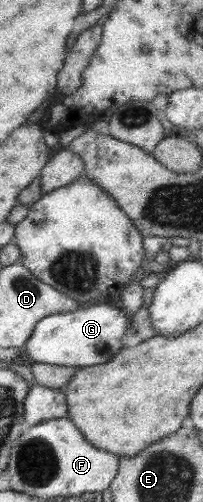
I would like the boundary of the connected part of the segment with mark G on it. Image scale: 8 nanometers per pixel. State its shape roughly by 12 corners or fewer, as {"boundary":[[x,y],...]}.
{"boundary":[[109,303],[56,313],[25,344],[38,363],[108,363],[132,325]]}

